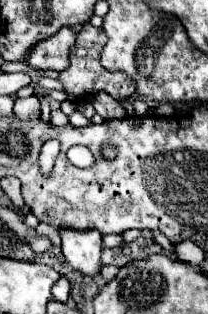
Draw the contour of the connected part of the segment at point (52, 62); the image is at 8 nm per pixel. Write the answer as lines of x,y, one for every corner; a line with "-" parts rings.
61,28
55,36
39,42
31,50
27,58
29,66
37,70
61,72
69,64
69,56
71,56
71,48
75,46
75,38
77,38
77,32
73,28

